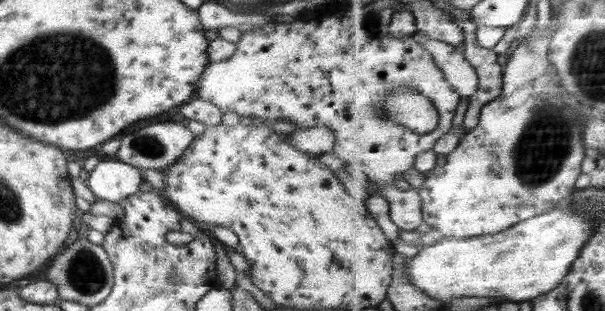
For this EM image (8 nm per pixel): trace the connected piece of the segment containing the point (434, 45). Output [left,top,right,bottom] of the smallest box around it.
[414,34,480,98]

